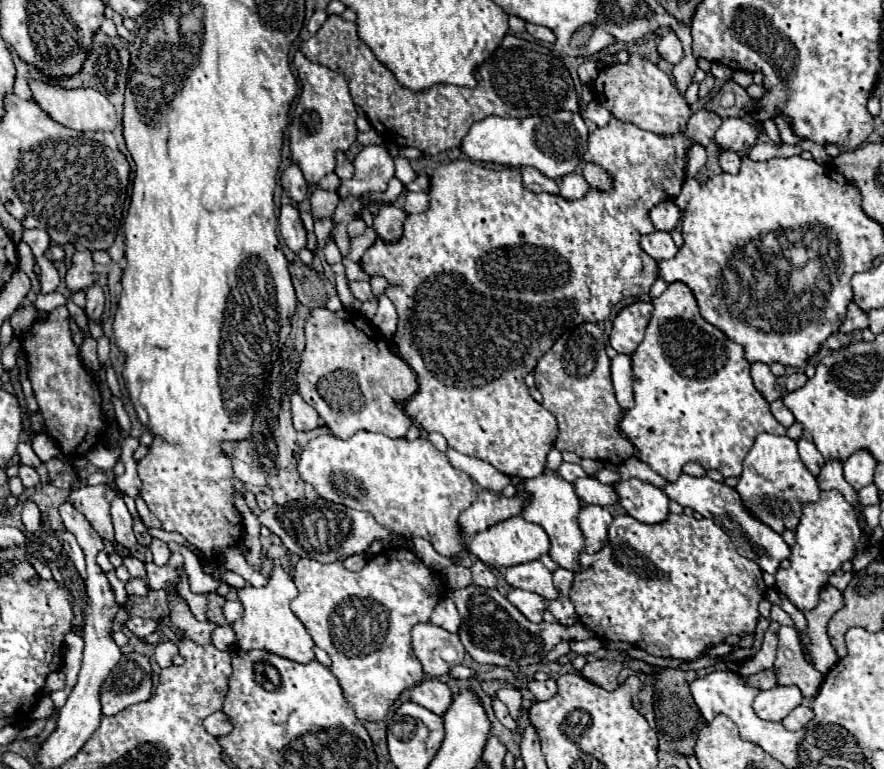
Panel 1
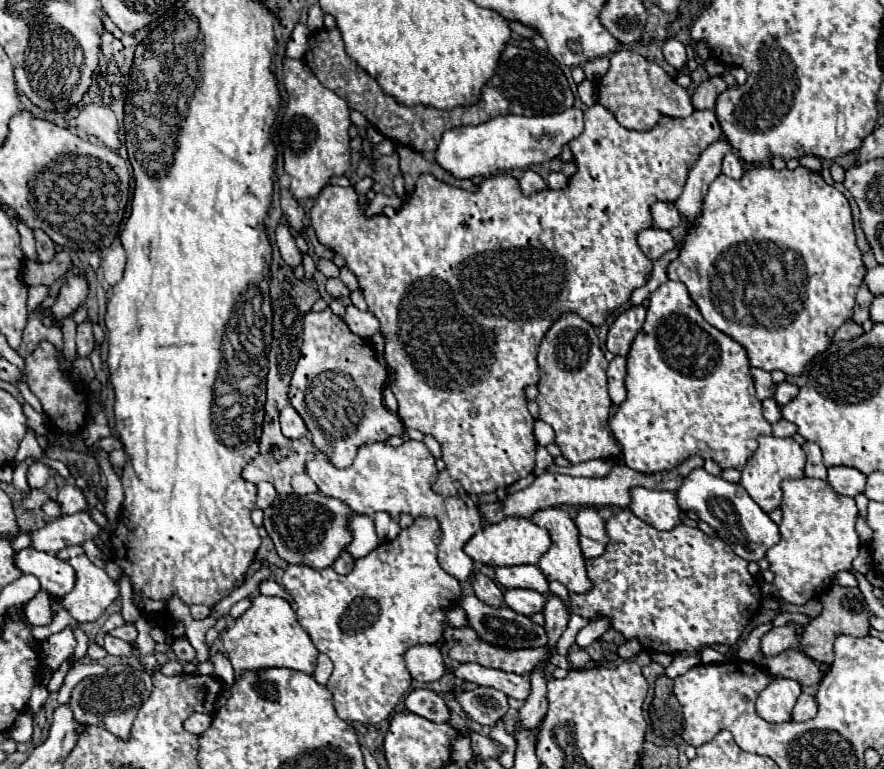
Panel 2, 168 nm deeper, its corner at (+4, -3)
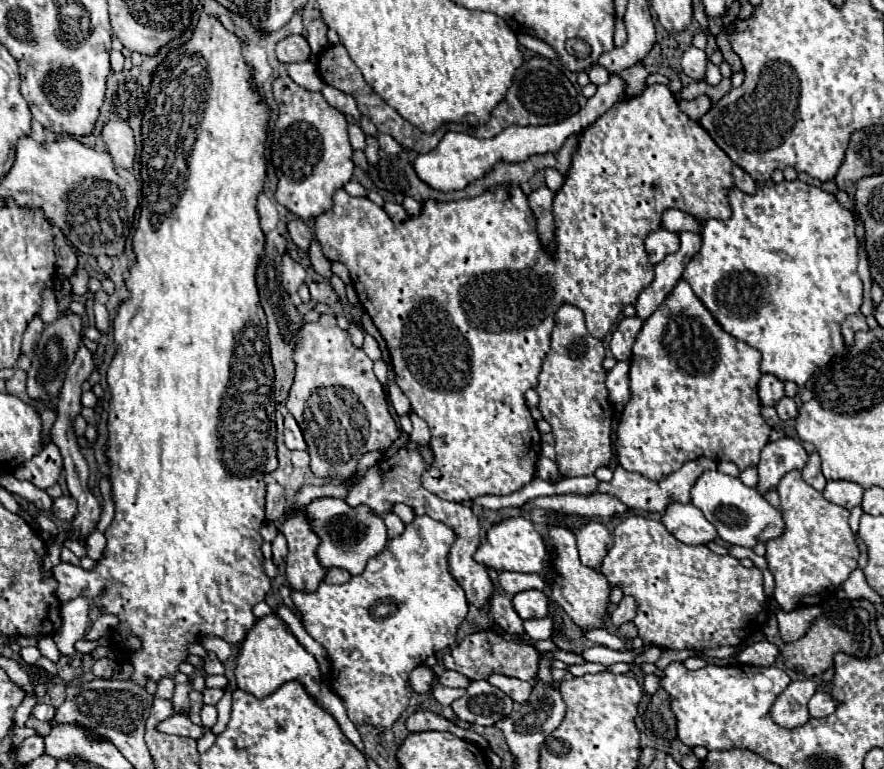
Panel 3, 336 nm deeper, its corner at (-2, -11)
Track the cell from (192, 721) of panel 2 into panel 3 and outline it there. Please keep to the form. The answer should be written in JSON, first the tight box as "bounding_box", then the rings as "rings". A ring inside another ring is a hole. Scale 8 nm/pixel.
{"bounding_box":[157,715,203,739],"rings":[[[173,715],[157,725],[159,731],[171,733],[171,735],[183,735],[191,739],[201,739],[203,737],[203,727],[195,725],[187,715]]]}

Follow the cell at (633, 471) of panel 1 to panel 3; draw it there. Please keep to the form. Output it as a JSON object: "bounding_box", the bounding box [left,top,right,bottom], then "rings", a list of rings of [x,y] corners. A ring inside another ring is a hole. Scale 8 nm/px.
{"bounding_box":[597,457,715,513],"rings":[[[699,457],[695,461],[687,461],[681,469],[673,471],[669,477],[661,479],[661,481],[647,481],[643,475],[639,473],[629,473],[623,467],[617,467],[613,473],[613,479],[609,483],[599,483],[597,485],[597,493],[607,493],[617,497],[625,507],[633,509],[633,511],[649,511],[649,513],[663,513],[663,505],[667,505],[669,501],[681,501],[681,503],[689,503],[691,495],[691,487],[697,481],[697,477],[707,471],[707,469],[715,469],[715,461],[707,459],[707,457]]]}

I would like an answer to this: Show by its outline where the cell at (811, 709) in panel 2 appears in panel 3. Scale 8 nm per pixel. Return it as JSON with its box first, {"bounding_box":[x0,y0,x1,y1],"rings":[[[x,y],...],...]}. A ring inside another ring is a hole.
{"bounding_box":[809,693,835,719],"rings":[[[815,693],[809,701],[809,717],[811,719],[823,719],[835,711],[835,701],[829,693]]]}

